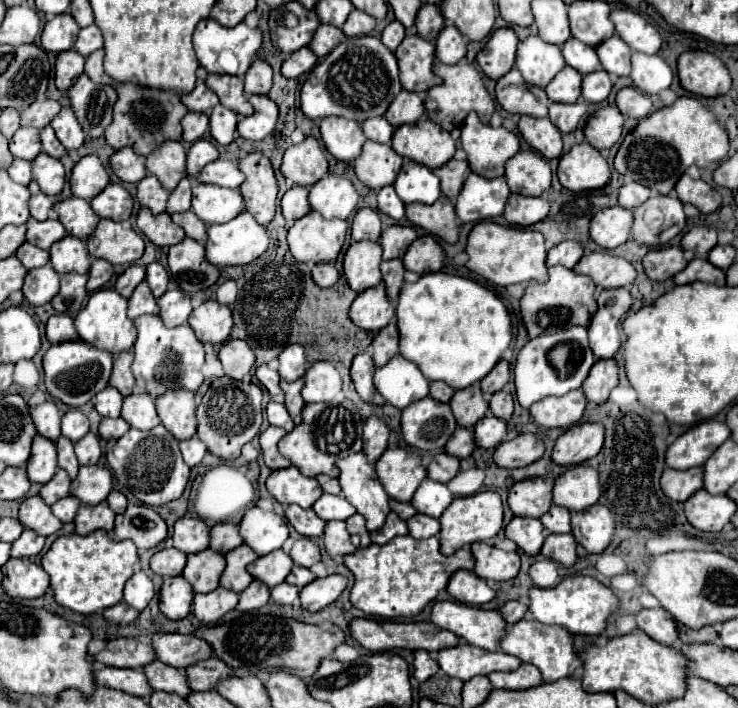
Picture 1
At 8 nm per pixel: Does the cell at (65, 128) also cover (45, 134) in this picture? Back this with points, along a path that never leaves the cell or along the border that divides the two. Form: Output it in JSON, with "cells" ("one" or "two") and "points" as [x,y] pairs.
{"cells":"two","points":[[50,124],[54,128],[54,131],[56,132],[56,137],[58,137],[60,143],[62,143],[62,145],[67,149],[67,152],[69,154]]}

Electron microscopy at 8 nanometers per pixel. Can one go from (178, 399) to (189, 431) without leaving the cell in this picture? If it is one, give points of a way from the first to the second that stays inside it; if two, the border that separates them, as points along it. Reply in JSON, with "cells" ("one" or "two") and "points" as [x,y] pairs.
{"cells":"one","points":[[184,431]]}

